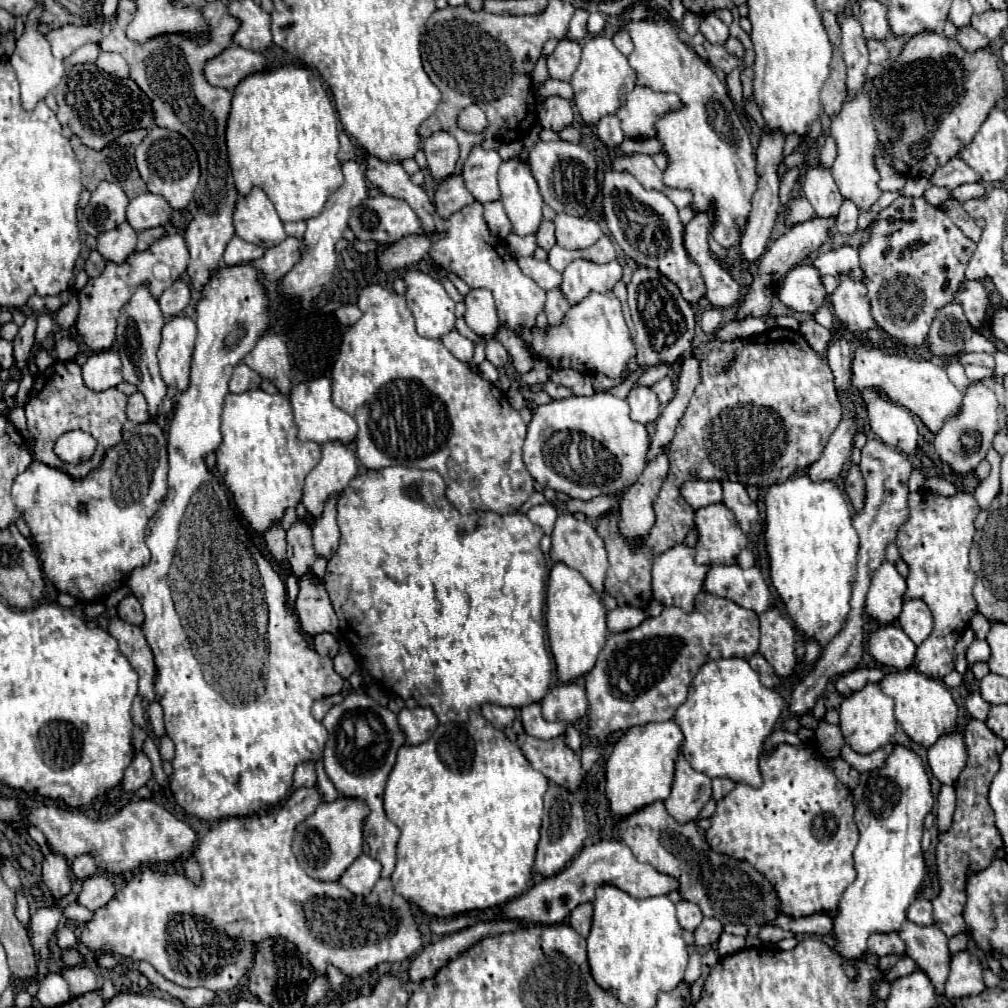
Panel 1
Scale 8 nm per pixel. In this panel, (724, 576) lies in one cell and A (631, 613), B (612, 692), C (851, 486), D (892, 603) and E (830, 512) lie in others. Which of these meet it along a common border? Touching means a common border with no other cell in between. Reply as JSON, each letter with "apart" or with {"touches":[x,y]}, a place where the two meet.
{"A":"apart","B":{"touches":[730,600]},"C":"apart","D":"apart","E":{"touches":[773,591]}}

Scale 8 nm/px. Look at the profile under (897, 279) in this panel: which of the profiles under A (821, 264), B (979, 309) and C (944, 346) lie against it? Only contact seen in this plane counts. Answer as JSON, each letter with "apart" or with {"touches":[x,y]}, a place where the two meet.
{"A":{"touches":[860,266]},"B":{"touches":[956,288]},"C":{"touches":[933,319]}}

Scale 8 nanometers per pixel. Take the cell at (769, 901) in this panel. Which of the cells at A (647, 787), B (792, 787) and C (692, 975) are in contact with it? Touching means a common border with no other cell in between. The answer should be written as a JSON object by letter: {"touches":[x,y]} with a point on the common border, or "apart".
{"A":{"touches":[640,808]},"B":{"touches":[753,866]},"C":"apart"}

